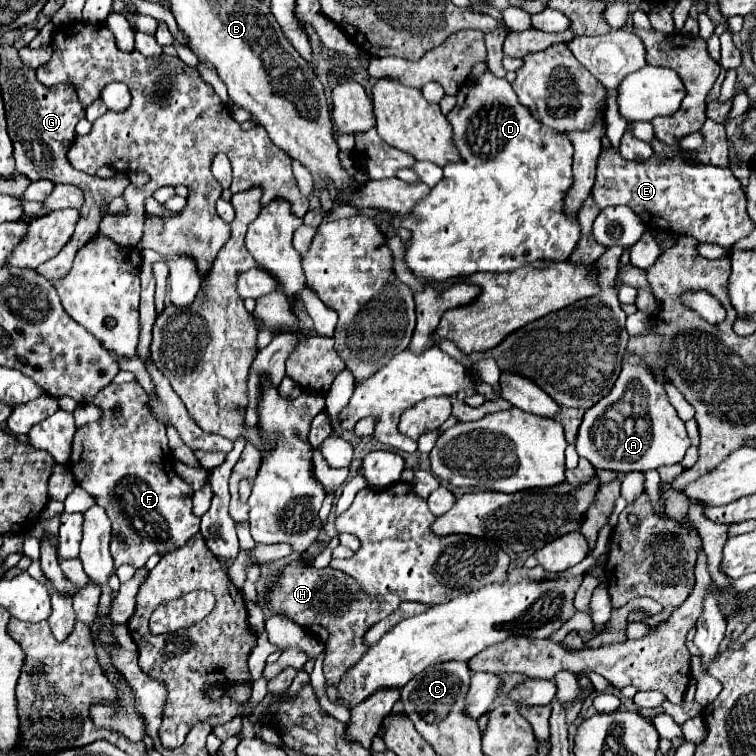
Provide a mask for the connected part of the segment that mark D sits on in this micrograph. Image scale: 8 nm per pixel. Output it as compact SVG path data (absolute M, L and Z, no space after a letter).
M480 61L480 65L472 67L472 73L468 75L468 81L460 87L460 93L456 95L456 107L446 115L450 125L452 125L452 141L460 153L460 161L446 165L444 167L444 177L440 183L436 183L430 193L412 209L410 217L402 221L404 229L412 231L410 241L406 243L406 263L408 269L412 269L416 273L416 277L420 279L428 279L428 281L446 281L458 275L472 275L478 271L514 271L516 267L522 267L526 263L534 263L536 267L540 265L542 259L546 261L564 261L570 257L572 249L576 247L578 239L580 239L580 225L576 221L576 217L566 217L562 211L562 203L564 203L564 195L568 191L568 187L572 185L572 143L568 141L568 133L560 133L554 129L548 129L546 125L540 125L540 121L536 121L532 117L532 113L528 113L528 109L524 109L524 105L520 105L512 85L506 79L498 79L490 73L490 69L486 67L486 61Z

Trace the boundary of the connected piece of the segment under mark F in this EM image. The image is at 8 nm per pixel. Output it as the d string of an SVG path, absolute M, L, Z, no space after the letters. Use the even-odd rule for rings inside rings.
M130 381L124 385L110 383L96 395L96 399L104 415L100 417L100 421L76 429L68 469L84 491L88 491L90 495L100 495L96 497L98 505L102 505L108 517L112 519L112 529L120 533L120 537L124 537L124 543L116 543L116 541L110 543L110 551L112 551L116 567L124 563L142 567L150 555L154 553L164 555L166 549L174 551L176 547L184 545L186 539L198 533L200 517L192 513L192 493L194 491L186 481L182 481L176 475L172 467L172 459L170 459L172 451L168 447L166 427L148 413L148 395L138 381ZM116 405L122 407L122 415L118 419L112 419L112 407Z

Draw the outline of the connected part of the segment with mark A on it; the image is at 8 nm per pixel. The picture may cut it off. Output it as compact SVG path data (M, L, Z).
M626 353L622 371L612 391L584 413L576 435L576 451L596 469L614 471L648 471L662 465L680 463L690 439L684 421L670 405L662 383L656 381L652 369L644 365L644 357Z

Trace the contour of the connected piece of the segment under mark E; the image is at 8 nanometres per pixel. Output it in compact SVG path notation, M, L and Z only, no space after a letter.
M602 149L596 165L592 199L600 209L628 205L646 227L652 227L652 231L664 229L676 235L692 235L702 243L718 243L726 251L752 231L746 195L732 169L694 163L682 155L670 159L652 155L648 161L624 161L618 149Z

